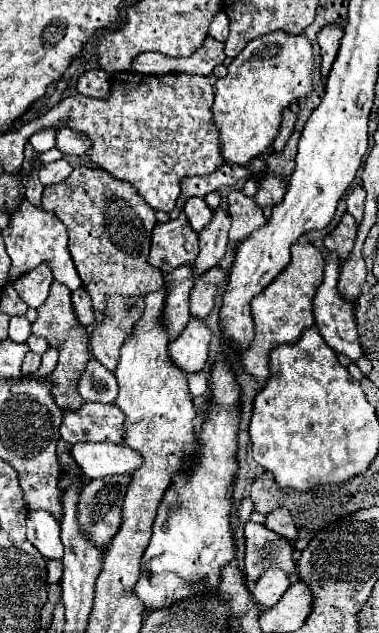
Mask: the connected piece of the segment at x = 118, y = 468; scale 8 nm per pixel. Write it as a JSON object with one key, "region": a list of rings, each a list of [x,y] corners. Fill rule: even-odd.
{"region":[[[86,442],[74,444],[72,456],[88,478],[104,478],[112,474],[134,474],[142,464],[142,456],[126,444]]]}

